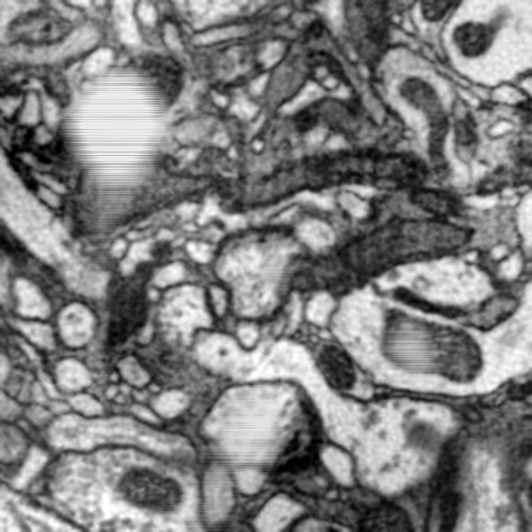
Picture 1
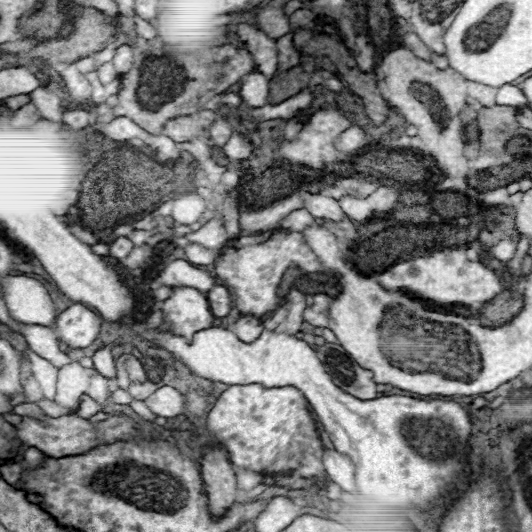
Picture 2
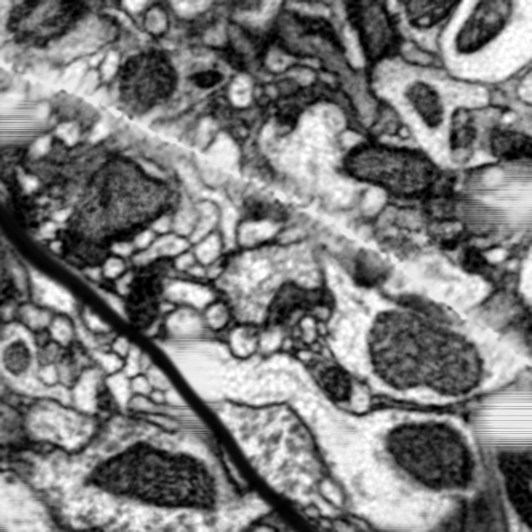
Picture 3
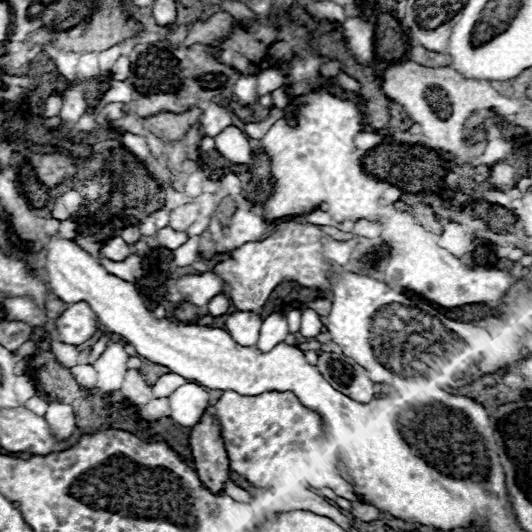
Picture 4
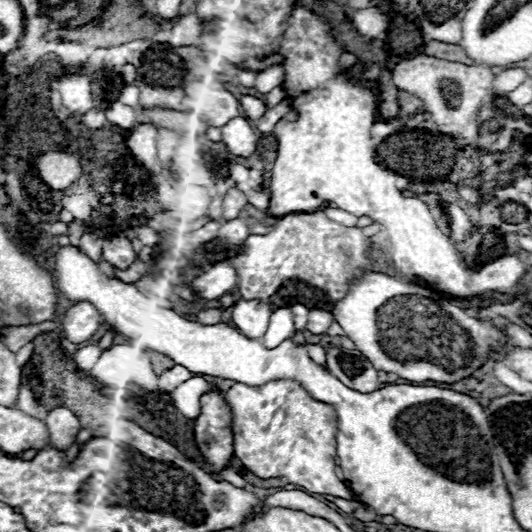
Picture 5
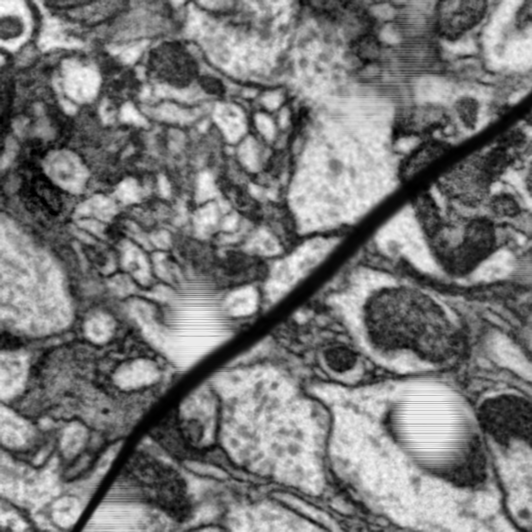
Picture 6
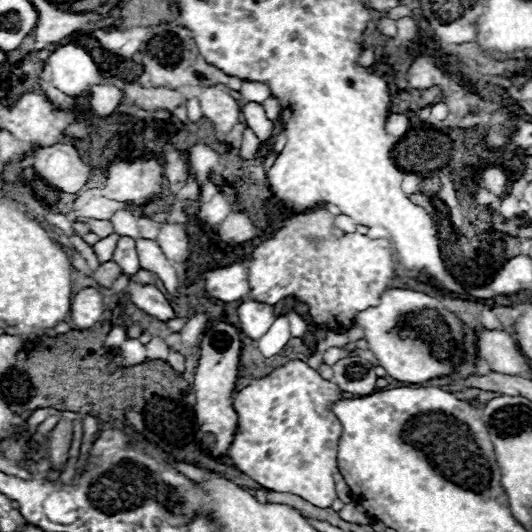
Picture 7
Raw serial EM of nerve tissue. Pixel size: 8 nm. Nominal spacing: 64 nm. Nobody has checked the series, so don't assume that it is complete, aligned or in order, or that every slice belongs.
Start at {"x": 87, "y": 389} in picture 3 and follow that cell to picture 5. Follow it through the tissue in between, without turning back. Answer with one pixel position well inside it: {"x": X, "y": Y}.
{"x": 64, "y": 427}

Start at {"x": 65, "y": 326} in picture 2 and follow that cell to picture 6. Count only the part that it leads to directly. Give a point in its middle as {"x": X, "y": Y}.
{"x": 99, "y": 327}

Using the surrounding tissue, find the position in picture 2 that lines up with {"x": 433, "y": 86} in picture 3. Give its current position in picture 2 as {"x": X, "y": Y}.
{"x": 444, "y": 85}

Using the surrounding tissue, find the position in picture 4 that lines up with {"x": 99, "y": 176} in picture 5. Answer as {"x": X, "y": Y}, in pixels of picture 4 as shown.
{"x": 95, "y": 174}

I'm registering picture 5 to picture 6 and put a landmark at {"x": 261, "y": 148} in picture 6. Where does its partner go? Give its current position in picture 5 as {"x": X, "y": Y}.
{"x": 249, "y": 131}

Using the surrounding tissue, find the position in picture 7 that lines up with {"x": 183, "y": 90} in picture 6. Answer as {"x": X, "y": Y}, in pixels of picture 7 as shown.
{"x": 175, "y": 82}

